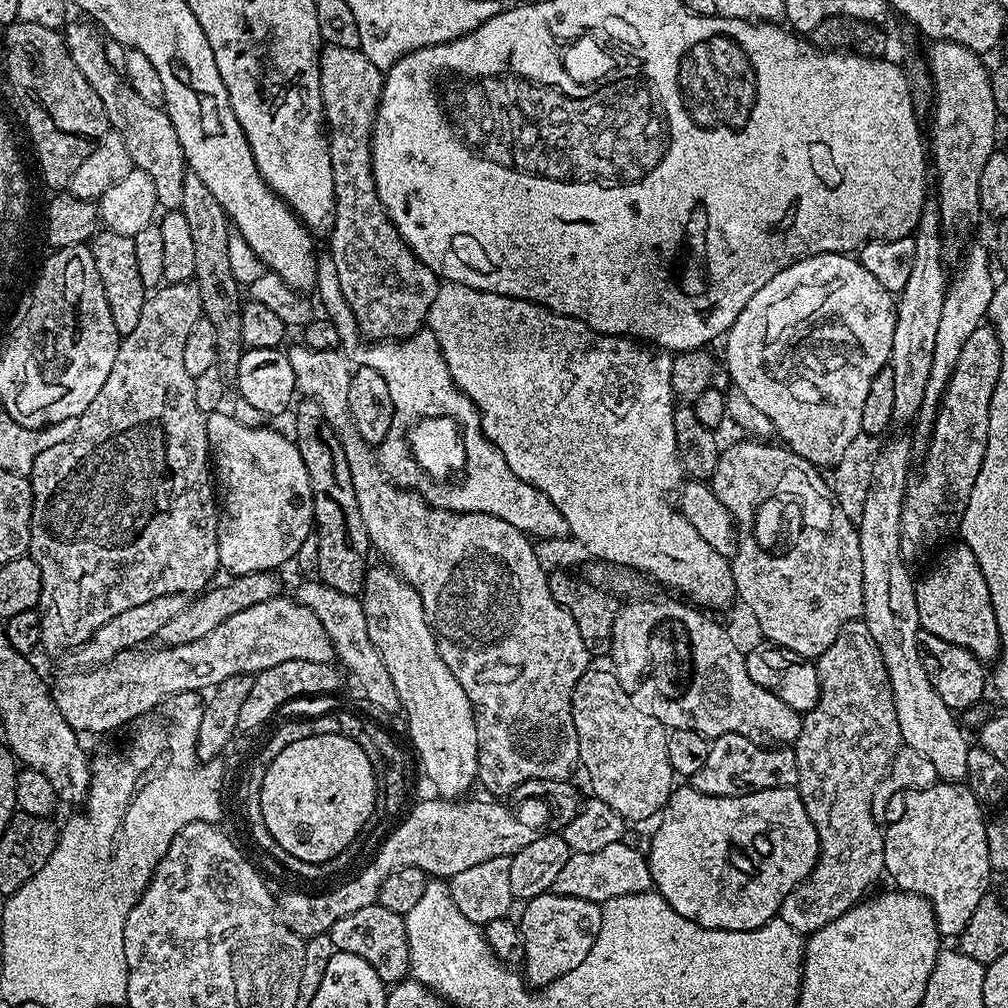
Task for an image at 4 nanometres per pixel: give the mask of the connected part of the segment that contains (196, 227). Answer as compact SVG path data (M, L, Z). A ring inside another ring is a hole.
M188 171L182 182L182 202L179 209L186 214L186 222L190 225L190 235L194 241L194 270L196 271L194 283L202 294L203 319L208 320L214 326L218 337L218 354L216 363L225 377L235 377L238 370L238 362L245 352L242 342L242 299L240 292L242 286L234 278L230 270L230 238L233 233L230 231L230 221L226 210L210 194L206 182L198 178L198 174Z

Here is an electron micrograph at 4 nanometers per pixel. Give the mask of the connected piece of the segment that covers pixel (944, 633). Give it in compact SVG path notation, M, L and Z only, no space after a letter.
M956 542L953 548L946 549L937 558L936 565L924 577L919 577L916 601L920 627L924 632L970 650L970 654L982 662L995 661L999 656L998 618L994 618L994 606L990 602L986 578L982 578L982 566L978 566L978 558L974 558L970 546Z

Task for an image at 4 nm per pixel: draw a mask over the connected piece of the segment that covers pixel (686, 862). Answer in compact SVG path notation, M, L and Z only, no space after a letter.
M691 786L677 787L667 804L664 805L664 810L658 817L658 823L660 825L657 826L656 833L652 836L652 845L646 848L648 869L652 875L652 888L662 898L666 898L666 902L670 902L670 906L674 906L674 910L682 914L682 918L703 928L721 928L731 932L761 928L766 923L764 887L767 884L784 884L783 886L801 884L812 873L816 859L820 857L818 830L814 830L814 822L810 822L810 814L806 814L806 806L796 788L767 788L761 792L748 792L744 796L711 796Z

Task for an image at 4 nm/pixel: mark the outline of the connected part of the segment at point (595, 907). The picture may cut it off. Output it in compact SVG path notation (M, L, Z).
M556 891L542 895L523 905L524 913L518 916L524 943L522 975L529 985L544 988L556 983L558 978L578 970L588 960L590 946L596 944L598 930L604 928L604 910L597 901L570 898Z

